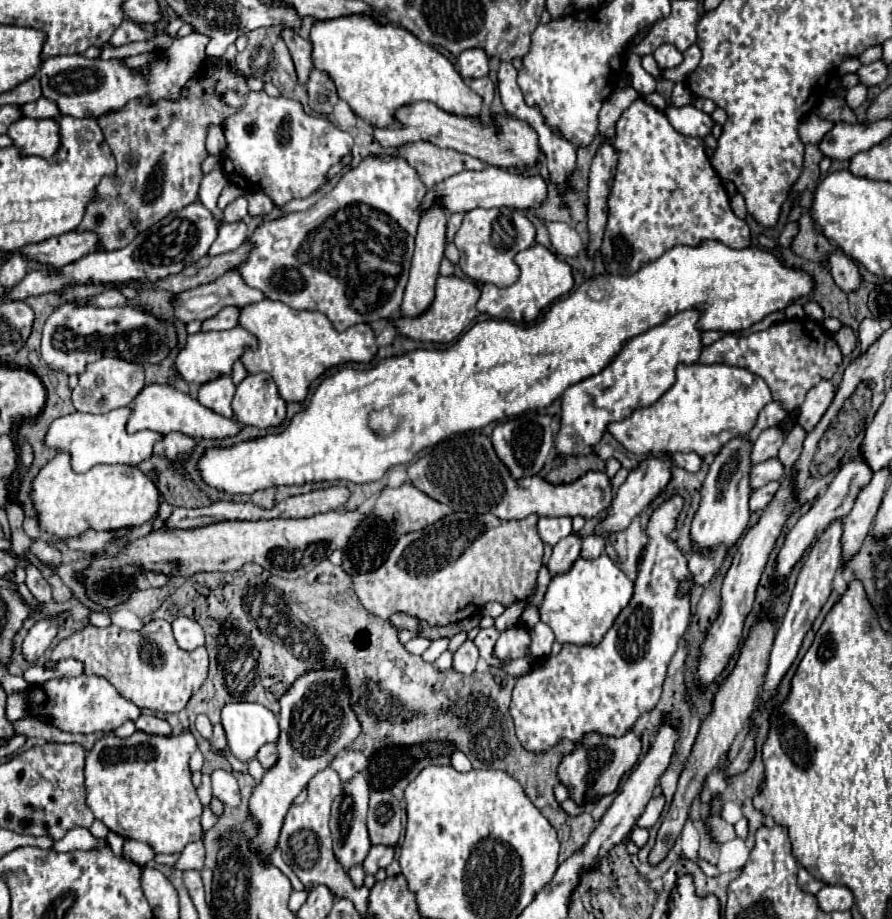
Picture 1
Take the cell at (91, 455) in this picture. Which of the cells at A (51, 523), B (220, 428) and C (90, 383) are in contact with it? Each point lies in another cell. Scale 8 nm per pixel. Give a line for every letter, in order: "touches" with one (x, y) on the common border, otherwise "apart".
A: touches (94, 465)
B: touches (142, 429)
C: touches (102, 413)

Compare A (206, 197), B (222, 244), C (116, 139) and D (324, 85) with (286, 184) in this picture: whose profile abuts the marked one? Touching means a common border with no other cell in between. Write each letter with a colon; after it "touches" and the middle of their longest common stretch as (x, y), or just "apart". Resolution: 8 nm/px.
A: touches (225, 176)
B: apart
C: touches (229, 104)
D: touches (320, 114)

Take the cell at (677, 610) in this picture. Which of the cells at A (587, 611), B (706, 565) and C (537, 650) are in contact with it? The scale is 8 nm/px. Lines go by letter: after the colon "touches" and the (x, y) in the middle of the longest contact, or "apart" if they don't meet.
A: touches (609, 628)
B: touches (684, 578)
C: touches (541, 657)

